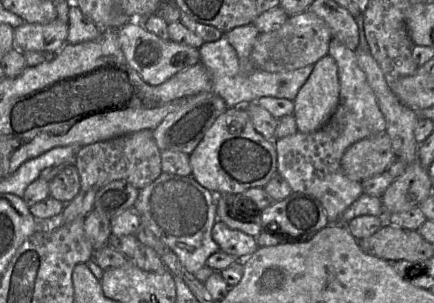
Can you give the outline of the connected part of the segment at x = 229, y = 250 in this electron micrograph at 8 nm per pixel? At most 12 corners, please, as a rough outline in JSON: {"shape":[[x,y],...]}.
{"shape":[[219,220],[212,238],[220,251],[238,259],[259,247],[255,237]]}

